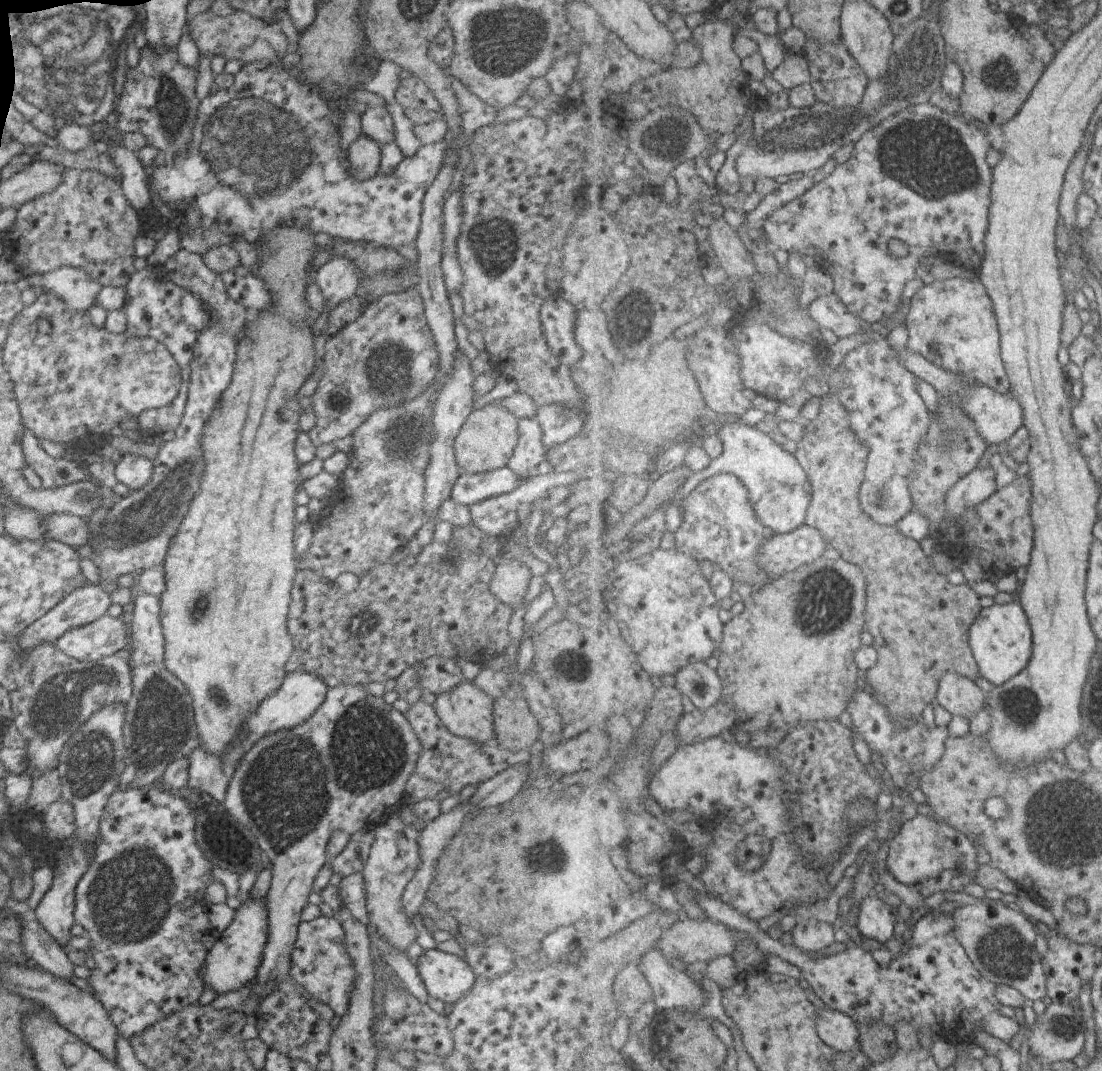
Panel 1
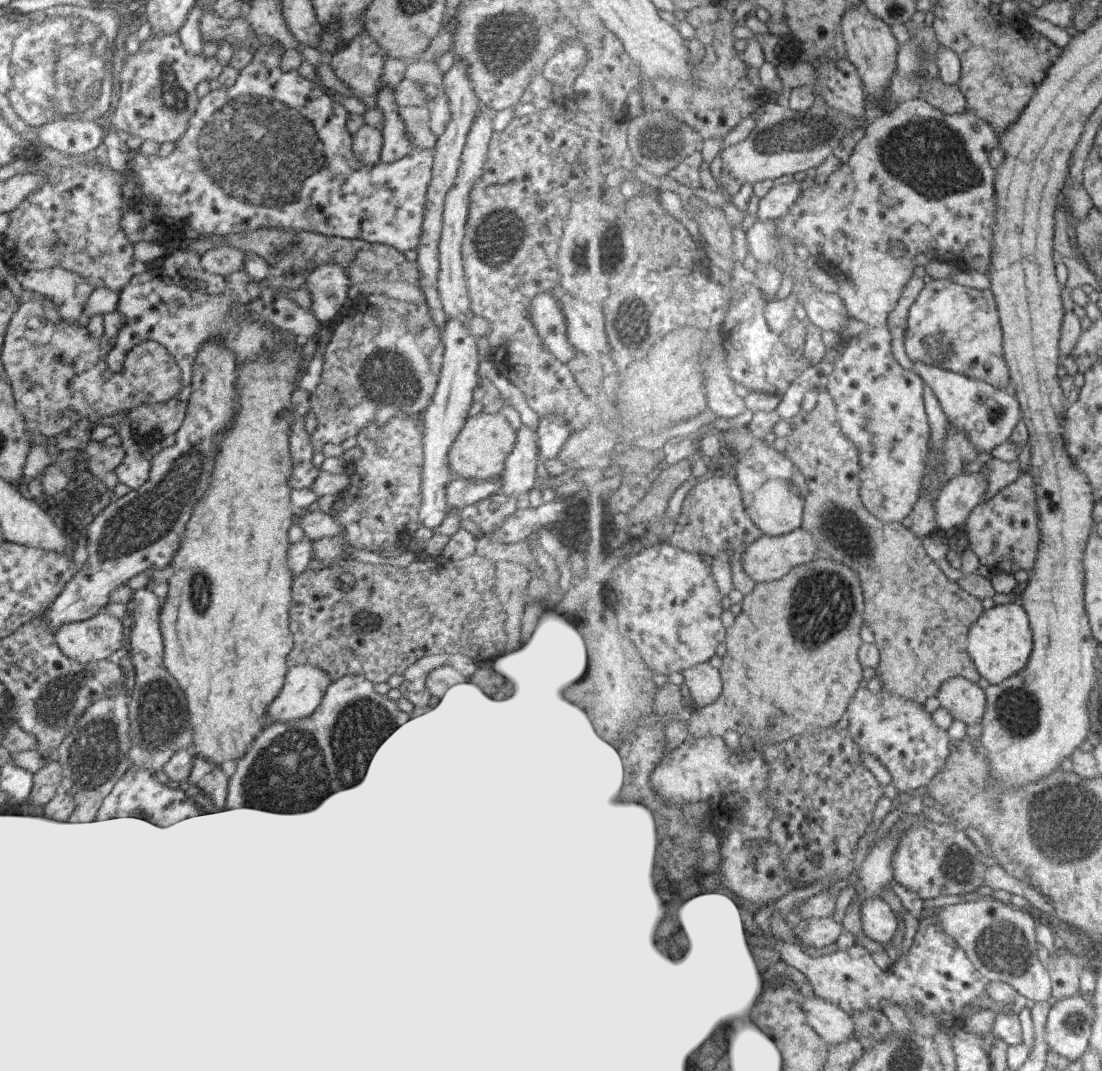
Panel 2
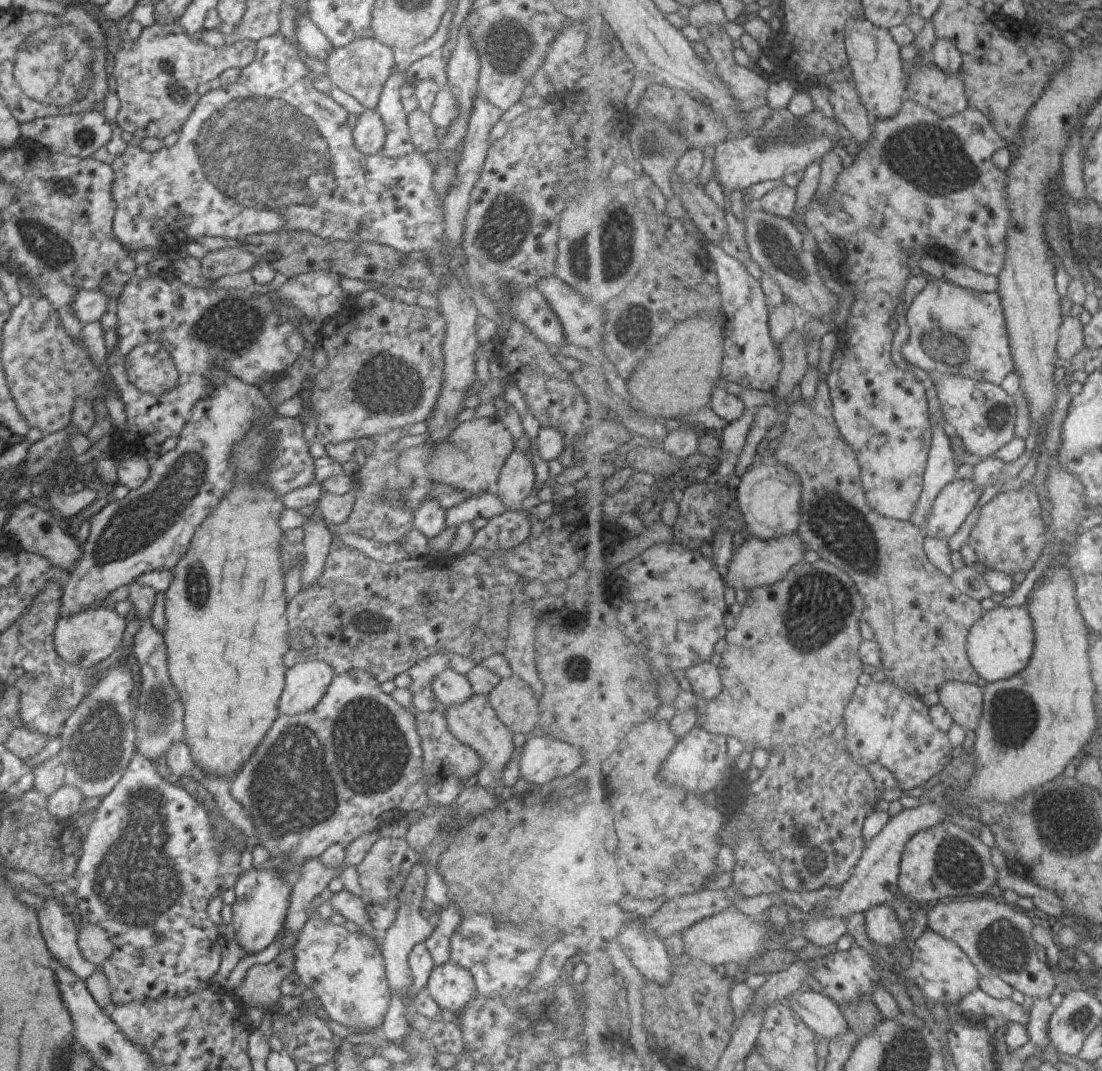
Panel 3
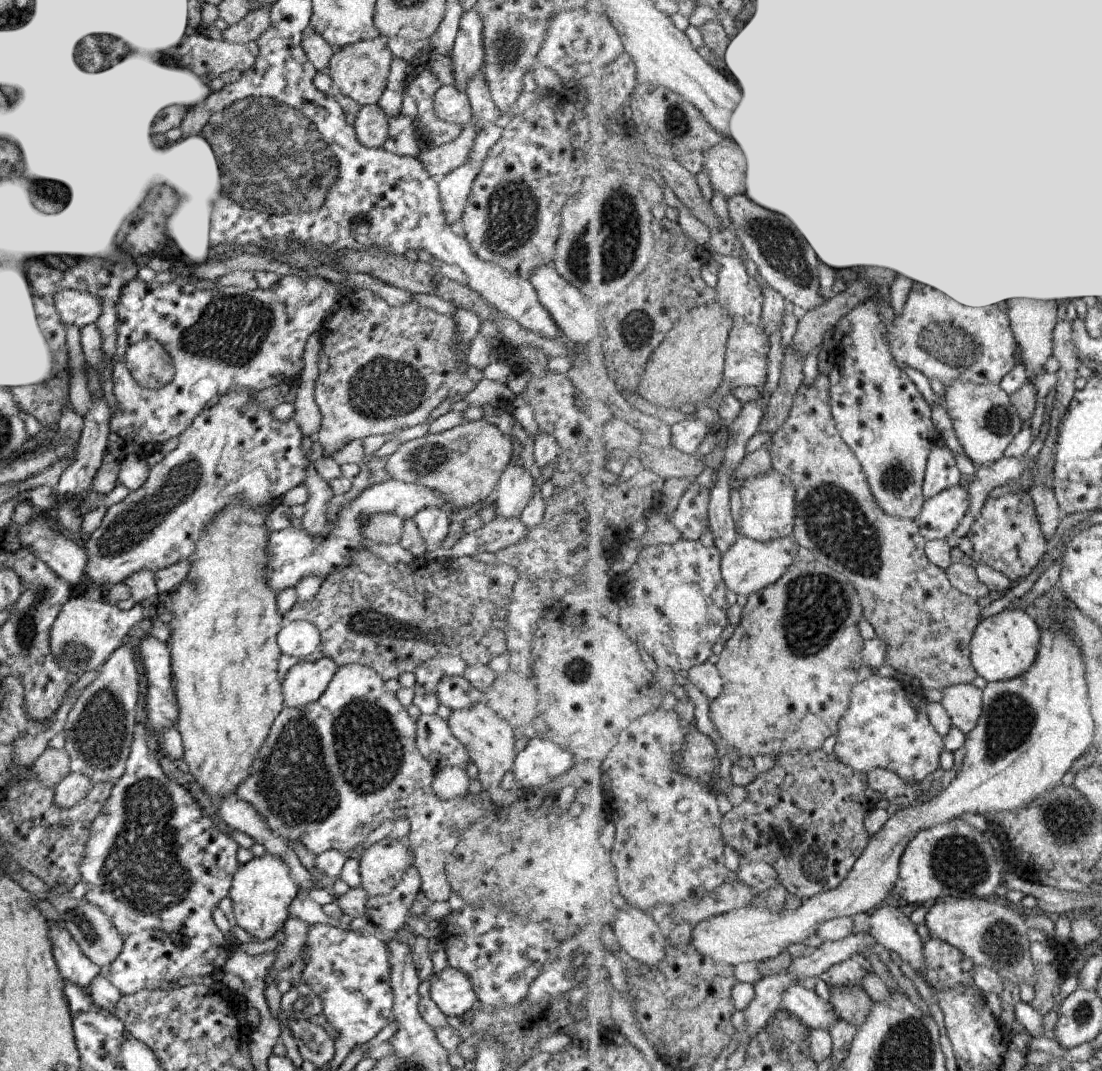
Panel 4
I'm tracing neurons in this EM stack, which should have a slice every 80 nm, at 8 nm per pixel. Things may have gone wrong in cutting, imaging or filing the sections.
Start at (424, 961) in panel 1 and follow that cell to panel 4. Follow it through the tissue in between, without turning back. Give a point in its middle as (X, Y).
(452, 992)

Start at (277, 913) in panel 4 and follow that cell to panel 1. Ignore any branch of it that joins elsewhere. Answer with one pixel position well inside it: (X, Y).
(231, 964)

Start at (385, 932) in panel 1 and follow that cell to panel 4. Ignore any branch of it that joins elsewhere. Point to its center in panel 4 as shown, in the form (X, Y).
(380, 868)

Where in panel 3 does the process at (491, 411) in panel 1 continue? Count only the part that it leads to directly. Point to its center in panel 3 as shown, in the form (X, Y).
(471, 459)

